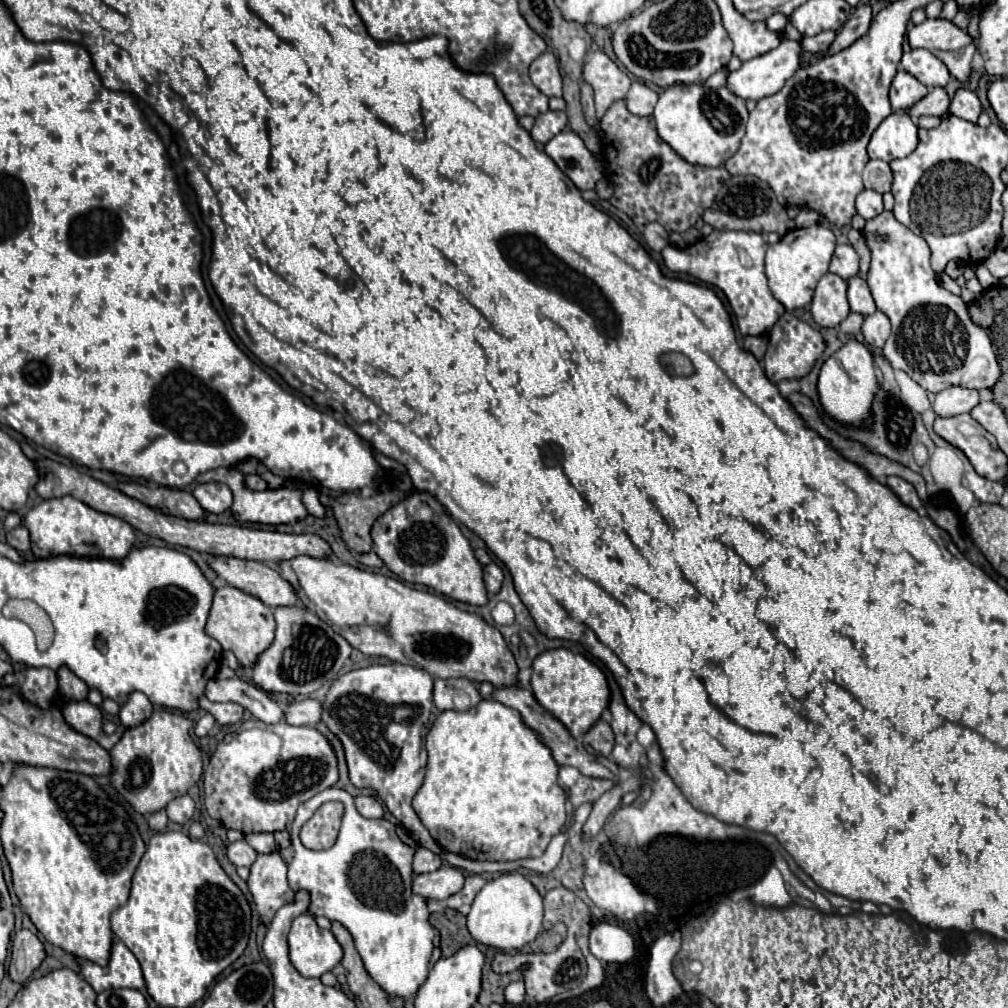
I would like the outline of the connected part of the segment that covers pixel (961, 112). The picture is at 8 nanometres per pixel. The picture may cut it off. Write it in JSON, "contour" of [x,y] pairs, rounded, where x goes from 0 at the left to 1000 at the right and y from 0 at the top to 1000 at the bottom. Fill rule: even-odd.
{"contour":[[[952,86],[942,102],[942,112],[944,114],[950,114],[952,118],[958,118],[958,120],[964,120],[968,122],[970,120],[970,114],[974,112],[974,106],[972,106],[972,100],[968,96],[968,92]]]}

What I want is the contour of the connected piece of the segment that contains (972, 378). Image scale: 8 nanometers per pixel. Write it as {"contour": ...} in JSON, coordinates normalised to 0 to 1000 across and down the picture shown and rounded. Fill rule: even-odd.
{"contour":[[[883,209],[859,219],[855,231],[865,249],[859,279],[865,287],[869,305],[885,320],[885,332],[875,346],[883,362],[899,368],[909,380],[925,390],[944,382],[982,386],[992,372],[982,334],[962,316],[958,301],[931,283],[929,271],[923,265],[921,241],[901,225],[895,225]]]}

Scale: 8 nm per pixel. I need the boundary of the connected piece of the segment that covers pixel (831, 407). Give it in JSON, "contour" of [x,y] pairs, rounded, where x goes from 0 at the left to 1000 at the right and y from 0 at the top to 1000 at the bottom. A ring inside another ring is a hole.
{"contour":[[[843,336],[835,342],[813,366],[812,374],[812,390],[815,404],[831,418],[841,422],[863,420],[863,400],[867,396],[867,388],[871,388],[871,376],[867,372],[867,360],[861,344],[849,336]]]}

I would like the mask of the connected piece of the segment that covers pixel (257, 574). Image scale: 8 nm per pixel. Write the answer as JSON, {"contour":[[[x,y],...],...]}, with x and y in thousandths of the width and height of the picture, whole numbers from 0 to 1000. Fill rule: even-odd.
{"contour":[[[212,553],[206,557],[206,563],[226,580],[256,592],[268,602],[296,598],[292,586],[288,586],[288,578],[280,578],[276,564],[270,561],[236,553]]]}

